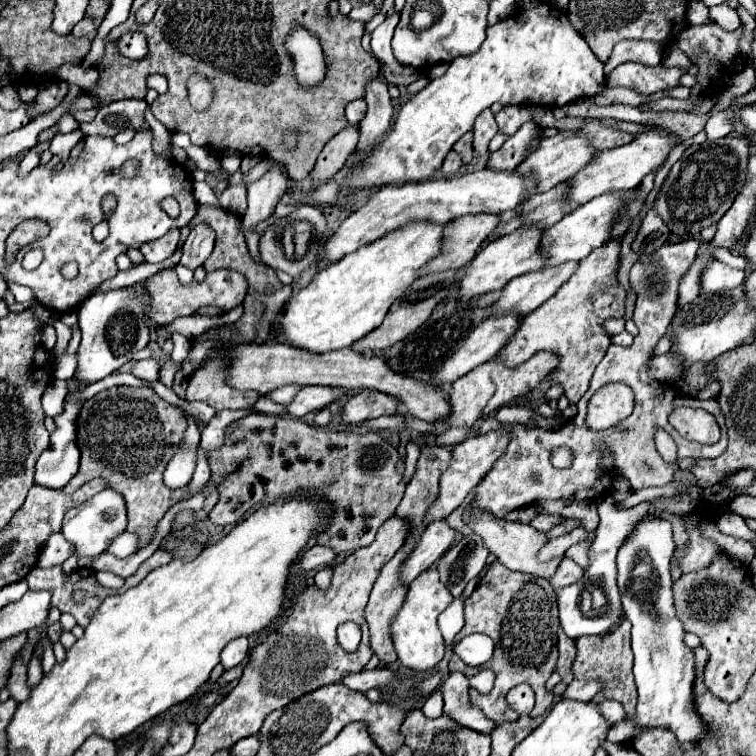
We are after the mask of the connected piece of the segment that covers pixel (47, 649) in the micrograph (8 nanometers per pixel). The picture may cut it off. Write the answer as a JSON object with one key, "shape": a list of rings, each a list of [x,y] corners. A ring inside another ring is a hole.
{"shape":[[[44,635],[44,639],[42,639],[42,643],[44,643],[42,669],[44,669],[44,673],[48,673],[48,671],[52,671],[52,667],[56,665],[56,659],[54,659],[54,653],[52,653],[52,643],[48,641],[48,637],[46,637],[46,635]]]}

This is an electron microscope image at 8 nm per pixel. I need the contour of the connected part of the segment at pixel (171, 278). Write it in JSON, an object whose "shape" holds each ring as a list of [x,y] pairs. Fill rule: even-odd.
{"shape":[[[164,269],[164,271],[156,273],[154,277],[150,277],[146,281],[146,291],[152,297],[152,303],[150,303],[152,309],[150,309],[148,315],[160,325],[168,325],[170,321],[174,321],[178,317],[192,315],[196,309],[200,309],[204,305],[218,305],[224,311],[238,307],[244,301],[244,295],[246,295],[246,279],[244,279],[244,275],[240,275],[236,271],[224,271],[222,269],[222,271],[208,273],[202,283],[192,281],[190,285],[184,287],[184,285],[178,283],[174,269]]]}

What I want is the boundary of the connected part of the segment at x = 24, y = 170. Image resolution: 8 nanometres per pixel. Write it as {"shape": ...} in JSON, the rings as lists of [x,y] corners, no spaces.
{"shape":[[[30,149],[26,157],[20,161],[20,175],[28,175],[28,171],[32,171],[38,163],[40,163],[40,155],[36,153],[36,149]]]}

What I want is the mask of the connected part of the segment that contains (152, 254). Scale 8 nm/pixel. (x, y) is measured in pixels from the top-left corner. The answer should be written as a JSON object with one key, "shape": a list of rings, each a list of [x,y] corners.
{"shape":[[[168,231],[168,235],[152,243],[146,243],[144,247],[140,247],[140,251],[148,263],[162,263],[170,255],[174,255],[178,245],[180,245],[180,231]]]}

